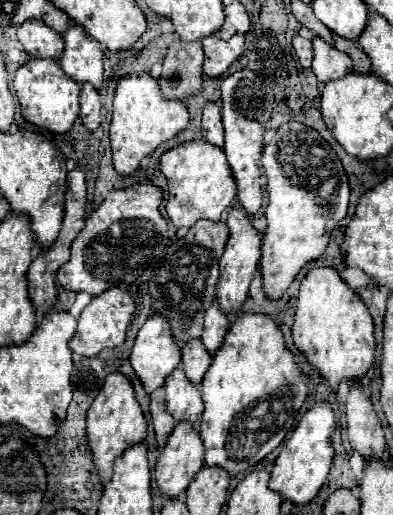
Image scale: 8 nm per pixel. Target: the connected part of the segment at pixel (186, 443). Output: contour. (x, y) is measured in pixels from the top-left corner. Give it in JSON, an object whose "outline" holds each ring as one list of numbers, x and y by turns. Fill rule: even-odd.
{"outline":[[178,422,156,462,156,482,162,494,176,498,194,478,196,470,204,466,204,444,198,424]]}

